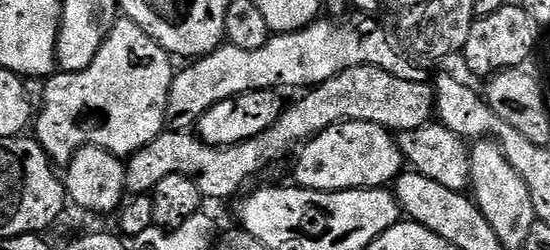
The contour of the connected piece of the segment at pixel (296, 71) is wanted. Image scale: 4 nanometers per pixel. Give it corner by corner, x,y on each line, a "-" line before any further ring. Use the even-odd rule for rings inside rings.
323,16
297,32
272,36
268,42
261,44
261,48
246,50
224,44
204,58
188,61
184,65
187,67
176,73
171,85
166,129
190,131
198,123
199,117
213,108
213,104
238,94
248,94
254,90
279,92
282,86
288,86
291,90
298,86
320,86
325,84
325,80
345,72
345,68
385,68
385,72
393,72
393,76
401,76
401,80
428,81
429,76
423,71
426,69
420,63
405,60
405,56
393,48
378,18
363,16
358,22
355,18
347,17

